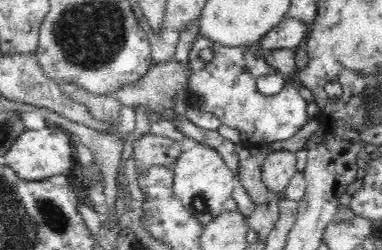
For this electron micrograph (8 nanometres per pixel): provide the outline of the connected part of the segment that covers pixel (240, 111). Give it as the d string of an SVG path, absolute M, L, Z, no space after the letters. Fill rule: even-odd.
M198 33L192 43L188 63L192 67L186 92L190 106L197 107L202 112L211 112L220 119L221 124L237 129L247 145L263 142L272 144L292 138L310 120L308 102L296 86L286 84L280 94L272 96L264 96L256 88L256 78L272 74L275 70L262 56L256 56L254 49L219 46ZM202 48L210 48L214 52L214 58L210 62L200 58Z

